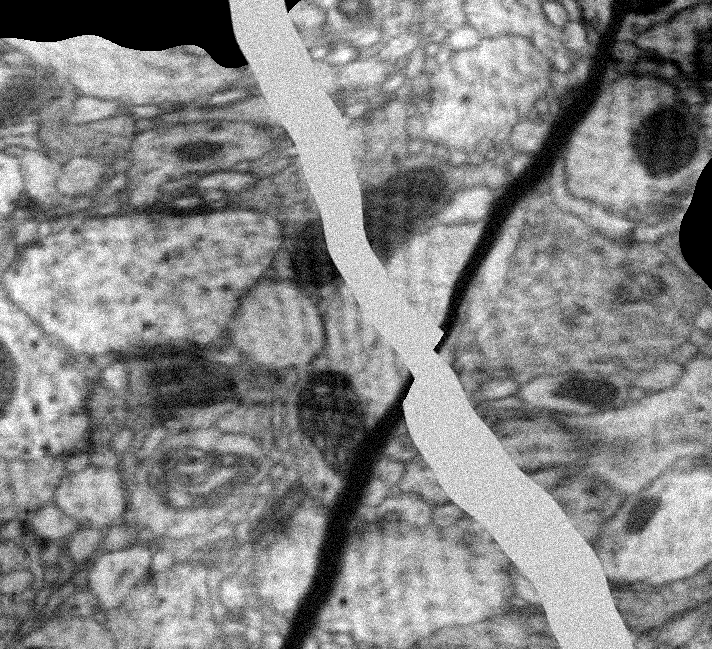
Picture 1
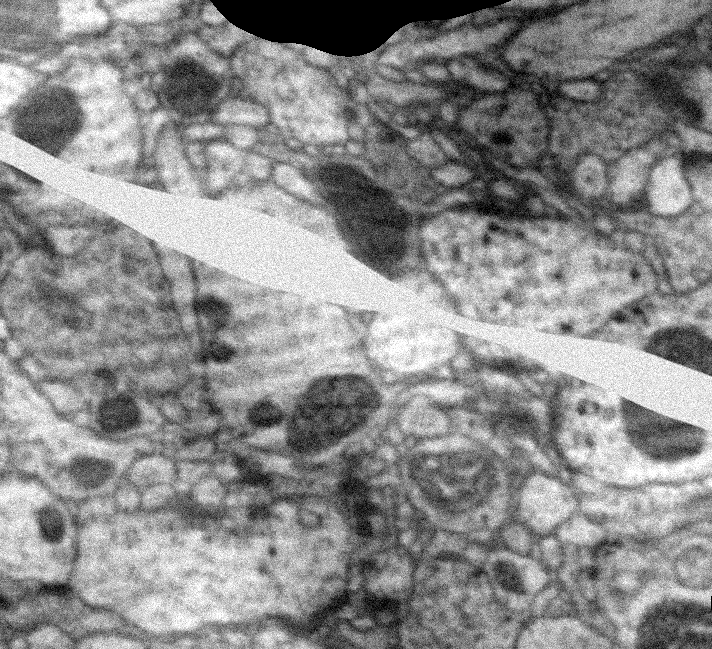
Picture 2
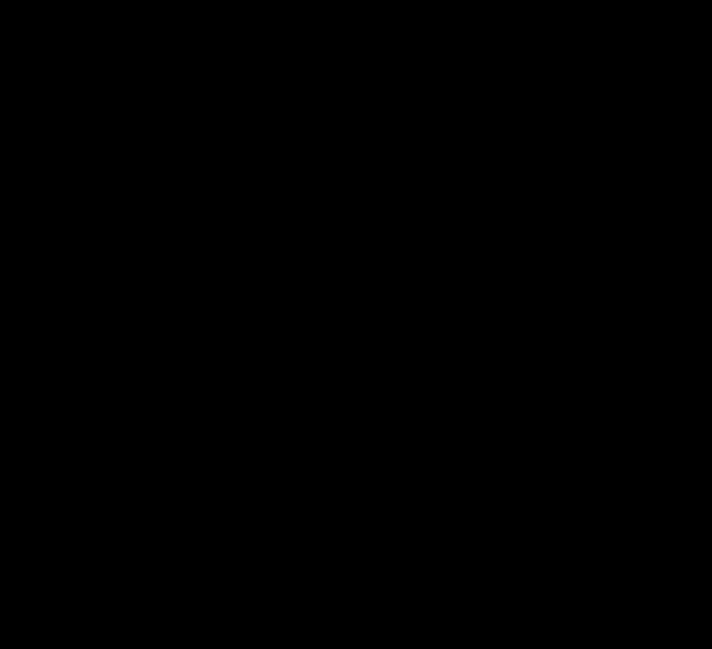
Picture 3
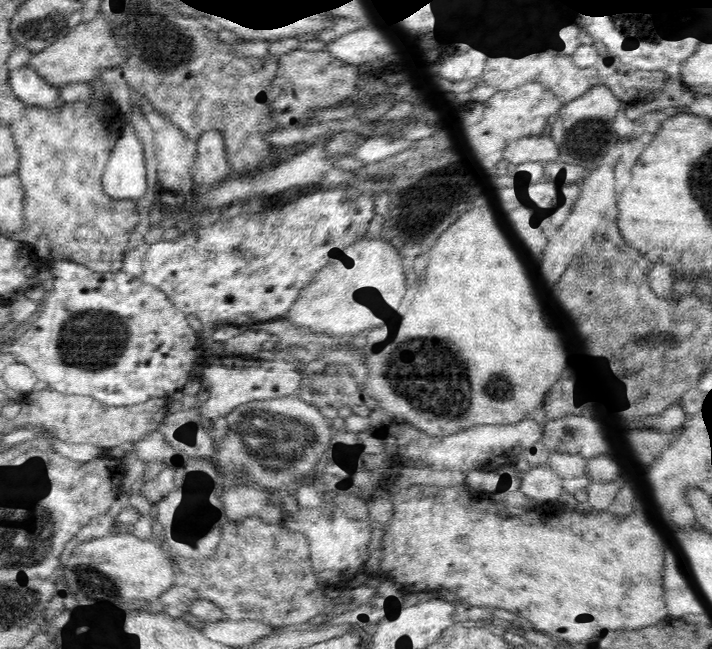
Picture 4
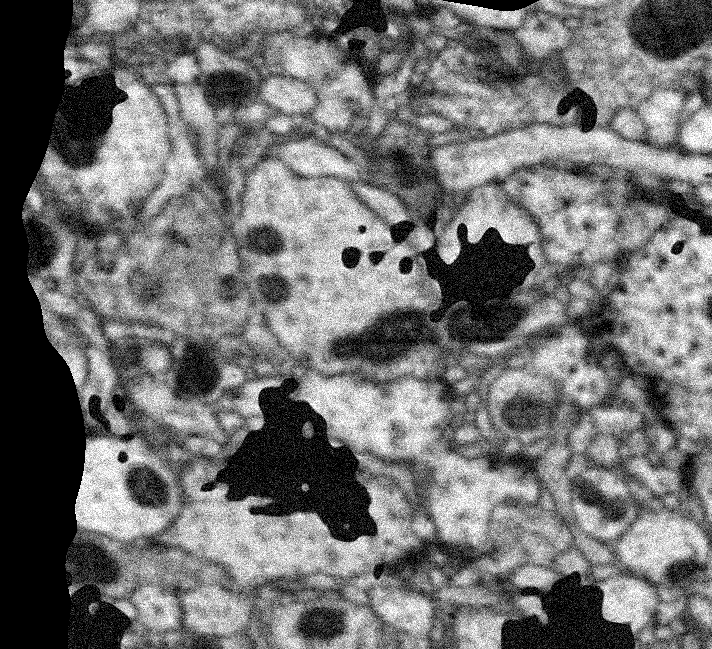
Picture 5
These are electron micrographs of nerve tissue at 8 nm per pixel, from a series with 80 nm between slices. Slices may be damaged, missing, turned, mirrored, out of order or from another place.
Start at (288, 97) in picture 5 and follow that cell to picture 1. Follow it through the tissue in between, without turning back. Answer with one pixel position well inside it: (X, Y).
(534, 137)

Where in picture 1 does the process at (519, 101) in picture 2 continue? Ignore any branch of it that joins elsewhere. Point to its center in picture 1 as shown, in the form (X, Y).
(166, 154)

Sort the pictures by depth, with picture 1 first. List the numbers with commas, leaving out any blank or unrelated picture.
1, 2, 4, 5

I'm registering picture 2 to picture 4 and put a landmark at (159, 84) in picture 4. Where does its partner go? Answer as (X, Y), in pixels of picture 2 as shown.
(646, 126)

